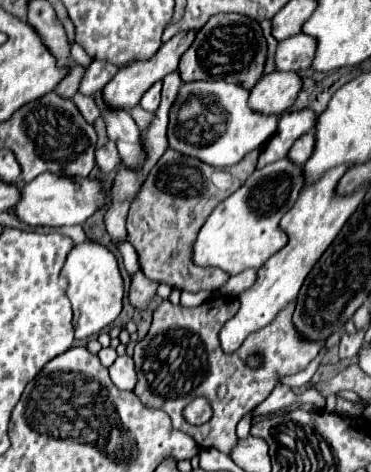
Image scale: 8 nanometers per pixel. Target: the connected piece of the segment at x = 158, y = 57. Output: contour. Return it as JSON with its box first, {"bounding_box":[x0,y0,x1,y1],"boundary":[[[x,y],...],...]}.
{"bounding_box":[103,32,195,110],"boundary":[[[183,32],[177,34],[175,38],[171,38],[169,42],[165,42],[159,50],[159,54],[155,54],[155,58],[149,58],[147,62],[133,62],[131,66],[125,66],[123,70],[119,70],[105,86],[103,86],[103,102],[107,102],[107,106],[111,110],[131,110],[133,106],[139,104],[141,96],[147,92],[149,86],[153,86],[157,80],[161,80],[163,76],[167,76],[169,72],[173,72],[181,60],[181,54],[191,46],[195,38],[195,32]]]}

